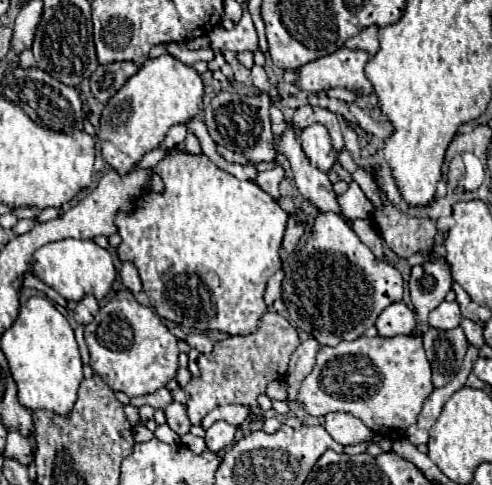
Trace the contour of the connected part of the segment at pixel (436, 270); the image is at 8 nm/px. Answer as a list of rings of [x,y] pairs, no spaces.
[[[440,255],[434,261],[426,261],[422,265],[412,267],[408,285],[410,285],[410,297],[416,307],[416,315],[420,323],[416,335],[420,335],[422,331],[428,329],[428,313],[444,301],[446,293],[452,287],[450,263]]]

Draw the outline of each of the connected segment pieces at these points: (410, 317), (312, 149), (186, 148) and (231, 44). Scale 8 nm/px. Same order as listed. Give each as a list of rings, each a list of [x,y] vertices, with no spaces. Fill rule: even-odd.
[[[402,301],[386,307],[376,319],[376,329],[378,329],[380,337],[410,335],[410,333],[414,333],[414,327],[416,327],[414,311],[410,307],[406,307]]]
[[[318,123],[310,125],[300,133],[300,141],[302,141],[302,149],[304,149],[308,161],[314,167],[318,167],[320,171],[328,173],[336,161],[328,129]]]
[[[188,133],[186,139],[184,139],[182,143],[176,145],[176,149],[184,151],[184,153],[190,153],[190,155],[200,155],[200,153],[202,153],[202,149],[200,149],[200,141],[196,139],[194,133]]]
[[[244,11],[240,23],[236,23],[234,29],[226,31],[222,27],[214,27],[208,35],[212,39],[214,49],[228,49],[228,51],[236,53],[244,51],[254,53],[259,48],[258,35],[248,11]]]

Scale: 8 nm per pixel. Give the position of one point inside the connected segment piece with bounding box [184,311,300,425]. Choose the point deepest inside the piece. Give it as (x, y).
(239, 368)

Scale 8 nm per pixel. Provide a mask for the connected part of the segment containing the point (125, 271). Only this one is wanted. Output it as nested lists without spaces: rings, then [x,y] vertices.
[[[124,261],[124,265],[122,265],[122,271],[120,271],[120,279],[122,279],[122,283],[134,293],[134,295],[138,295],[140,291],[142,291],[142,283],[140,283],[140,277],[138,277],[138,269],[134,267],[134,263],[130,263],[130,261]]]

